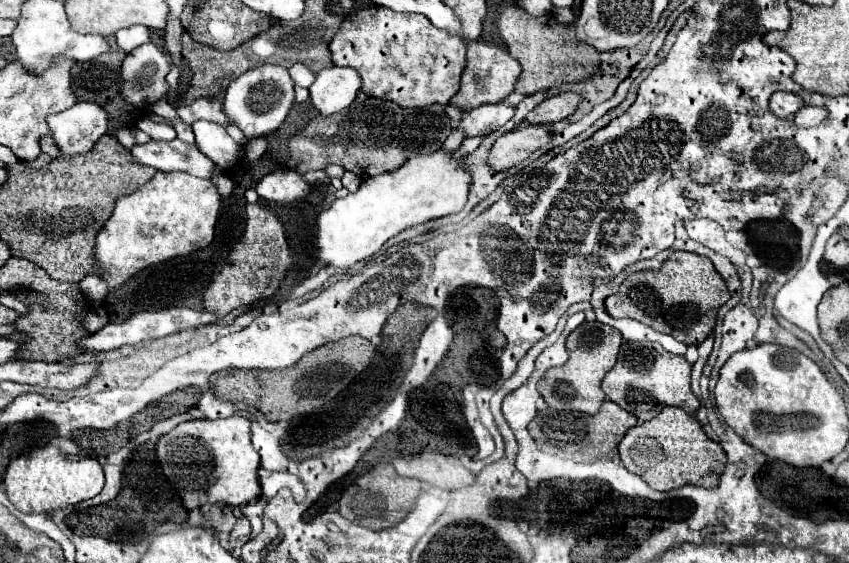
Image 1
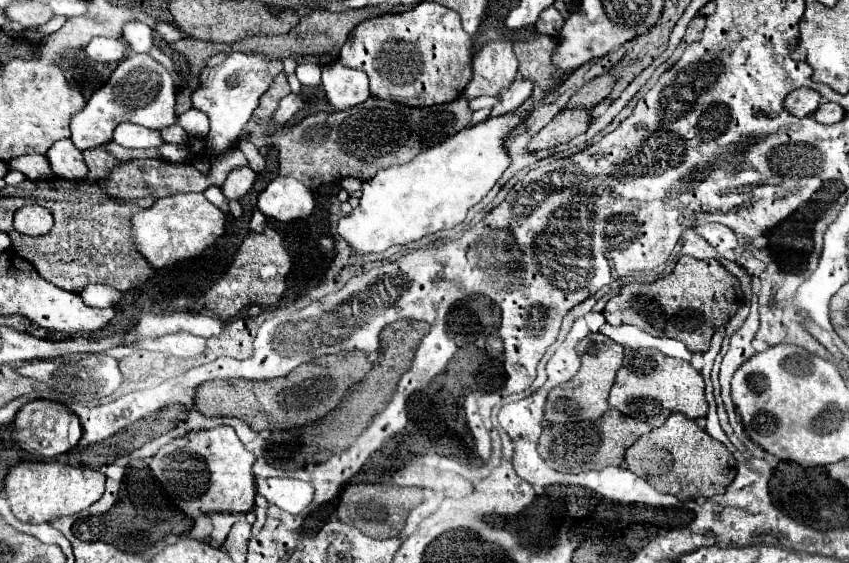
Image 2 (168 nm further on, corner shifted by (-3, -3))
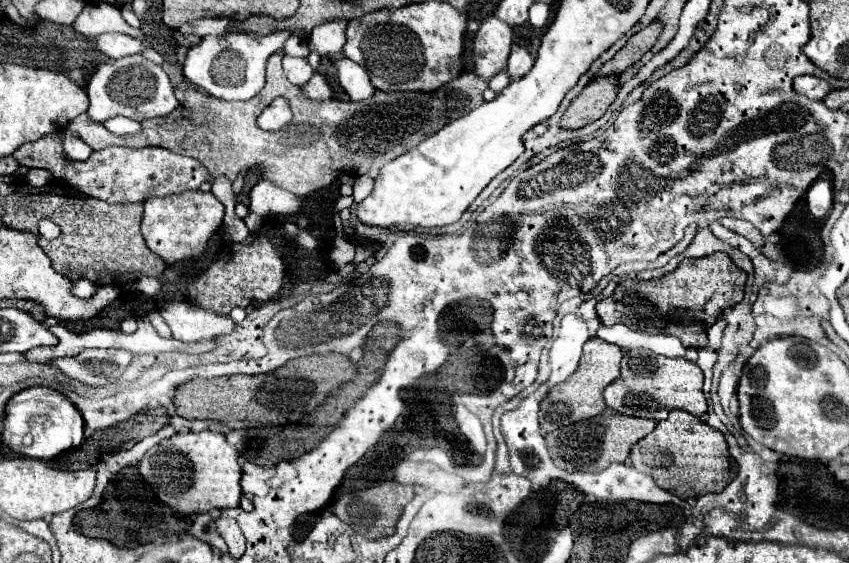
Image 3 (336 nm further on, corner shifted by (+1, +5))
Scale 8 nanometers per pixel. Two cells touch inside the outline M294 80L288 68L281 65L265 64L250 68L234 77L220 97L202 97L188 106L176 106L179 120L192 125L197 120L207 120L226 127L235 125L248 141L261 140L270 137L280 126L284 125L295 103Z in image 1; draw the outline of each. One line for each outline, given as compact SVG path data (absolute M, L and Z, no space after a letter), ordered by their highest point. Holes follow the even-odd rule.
M268 63L250 68L234 77L223 90L222 113L245 134L248 141L268 138L284 125L295 103L294 86L294 80L284 66Z
M222 96L202 97L188 106L177 104L176 109L179 120L183 120L185 124L192 125L197 120L207 120L224 127L232 124L222 113Z

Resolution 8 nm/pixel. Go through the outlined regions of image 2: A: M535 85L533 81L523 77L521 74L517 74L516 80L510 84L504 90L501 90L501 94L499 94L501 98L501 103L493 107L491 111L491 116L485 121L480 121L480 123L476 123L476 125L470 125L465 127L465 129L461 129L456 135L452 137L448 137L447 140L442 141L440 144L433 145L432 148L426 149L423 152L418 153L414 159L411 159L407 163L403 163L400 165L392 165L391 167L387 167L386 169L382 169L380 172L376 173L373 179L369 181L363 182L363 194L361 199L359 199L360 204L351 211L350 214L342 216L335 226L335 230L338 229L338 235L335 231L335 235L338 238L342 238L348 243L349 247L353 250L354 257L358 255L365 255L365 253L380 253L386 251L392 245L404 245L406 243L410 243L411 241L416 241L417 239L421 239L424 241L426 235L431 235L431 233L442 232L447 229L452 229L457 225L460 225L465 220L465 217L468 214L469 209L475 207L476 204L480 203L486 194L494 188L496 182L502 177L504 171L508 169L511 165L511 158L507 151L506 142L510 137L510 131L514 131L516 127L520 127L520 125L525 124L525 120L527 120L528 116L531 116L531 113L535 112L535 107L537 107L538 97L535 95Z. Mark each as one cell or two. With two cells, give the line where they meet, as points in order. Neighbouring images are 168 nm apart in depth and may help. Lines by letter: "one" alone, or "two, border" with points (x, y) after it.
A: two, border (534, 95), (531, 95), (516, 108), (504, 114), (491, 116)

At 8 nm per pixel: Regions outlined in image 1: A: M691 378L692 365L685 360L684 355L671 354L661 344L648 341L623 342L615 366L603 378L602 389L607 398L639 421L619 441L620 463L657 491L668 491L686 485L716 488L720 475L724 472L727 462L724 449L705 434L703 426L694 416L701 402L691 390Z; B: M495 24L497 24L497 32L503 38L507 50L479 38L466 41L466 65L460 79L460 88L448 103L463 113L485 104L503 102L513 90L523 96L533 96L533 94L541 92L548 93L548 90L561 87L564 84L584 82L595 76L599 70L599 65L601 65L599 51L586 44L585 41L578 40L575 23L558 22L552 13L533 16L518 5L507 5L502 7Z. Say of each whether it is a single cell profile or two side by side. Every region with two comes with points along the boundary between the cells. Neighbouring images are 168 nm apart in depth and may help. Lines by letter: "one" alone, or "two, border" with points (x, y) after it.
A: two, border (693, 415), (681, 407), (668, 405), (650, 419), (639, 422)
B: two, border (508, 50), (521, 69), (514, 83), (514, 89)

